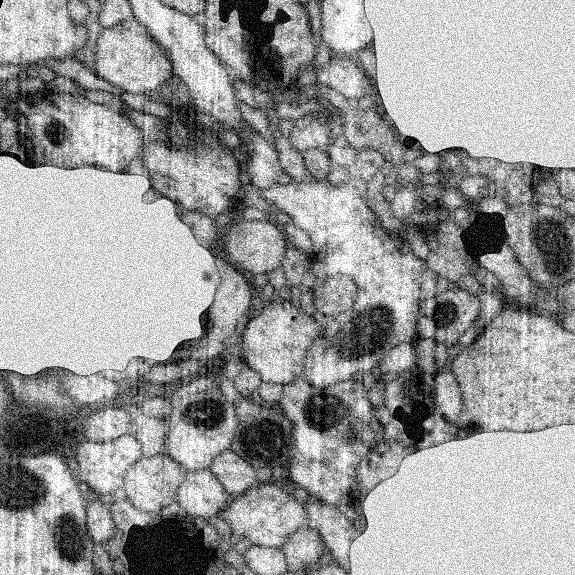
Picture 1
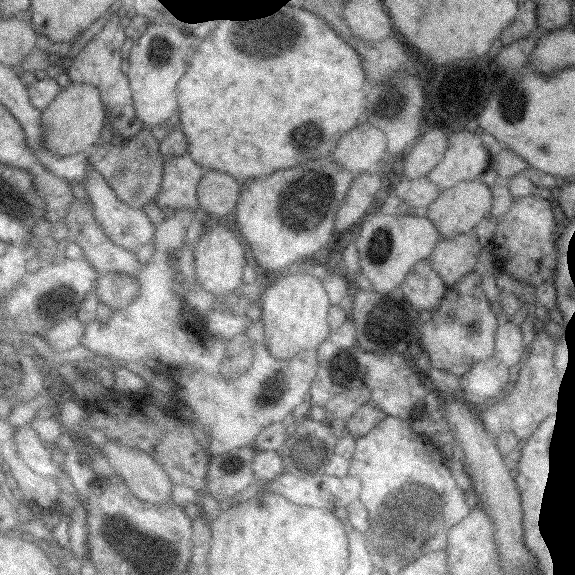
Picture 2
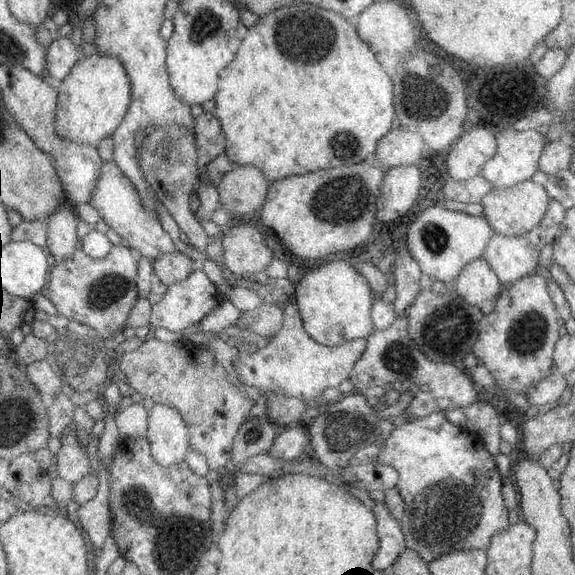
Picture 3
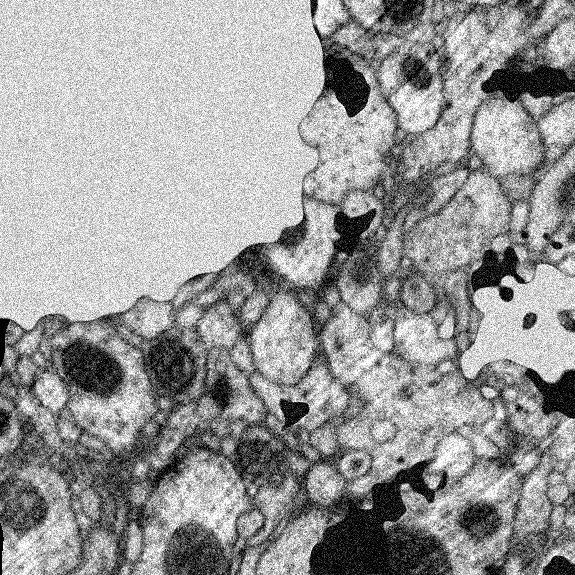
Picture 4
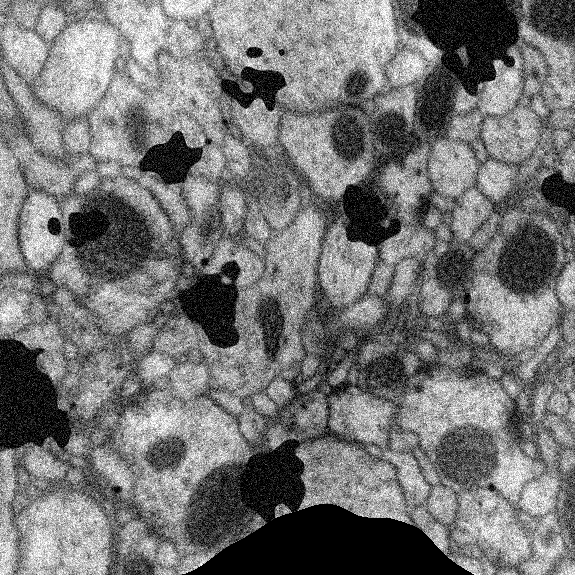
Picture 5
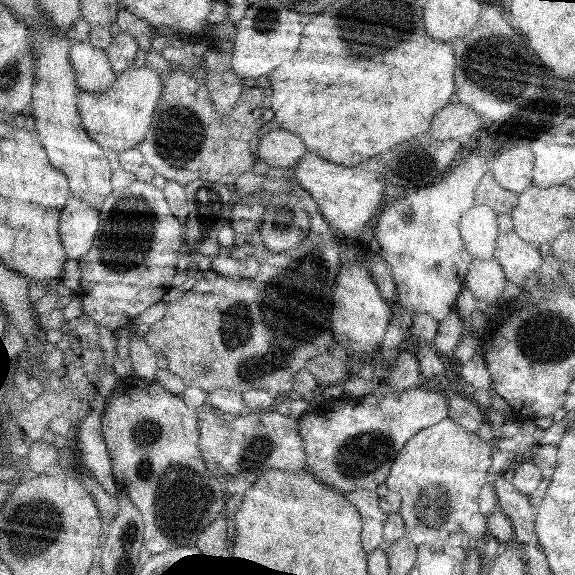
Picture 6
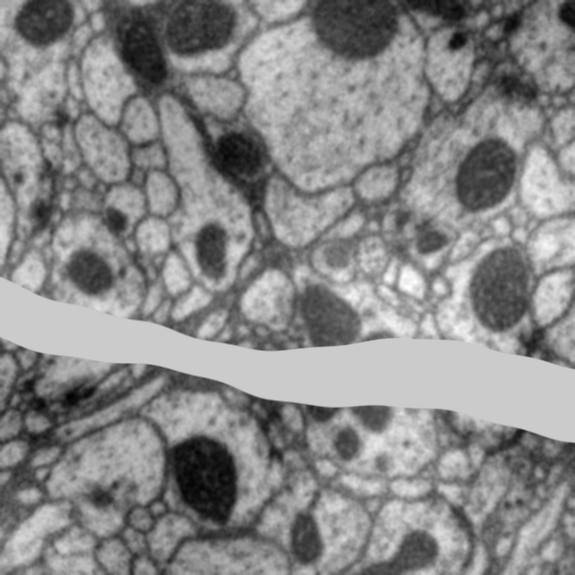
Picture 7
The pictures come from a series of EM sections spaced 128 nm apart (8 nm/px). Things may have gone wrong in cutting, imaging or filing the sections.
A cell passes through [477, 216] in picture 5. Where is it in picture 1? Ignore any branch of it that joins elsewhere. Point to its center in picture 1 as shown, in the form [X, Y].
[237, 474]

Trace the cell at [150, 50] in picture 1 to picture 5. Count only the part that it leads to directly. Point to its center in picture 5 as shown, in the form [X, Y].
[80, 62]

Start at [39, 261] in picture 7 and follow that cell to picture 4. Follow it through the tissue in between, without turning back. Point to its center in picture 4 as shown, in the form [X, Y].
[50, 391]

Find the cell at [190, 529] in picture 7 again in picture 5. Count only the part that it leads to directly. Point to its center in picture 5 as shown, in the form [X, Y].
[415, 488]

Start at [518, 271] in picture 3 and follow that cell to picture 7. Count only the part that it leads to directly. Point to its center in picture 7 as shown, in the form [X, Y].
[124, 205]

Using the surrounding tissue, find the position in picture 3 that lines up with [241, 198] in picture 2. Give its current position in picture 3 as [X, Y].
[274, 195]

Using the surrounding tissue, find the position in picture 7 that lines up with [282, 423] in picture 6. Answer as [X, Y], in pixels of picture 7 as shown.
[288, 482]

